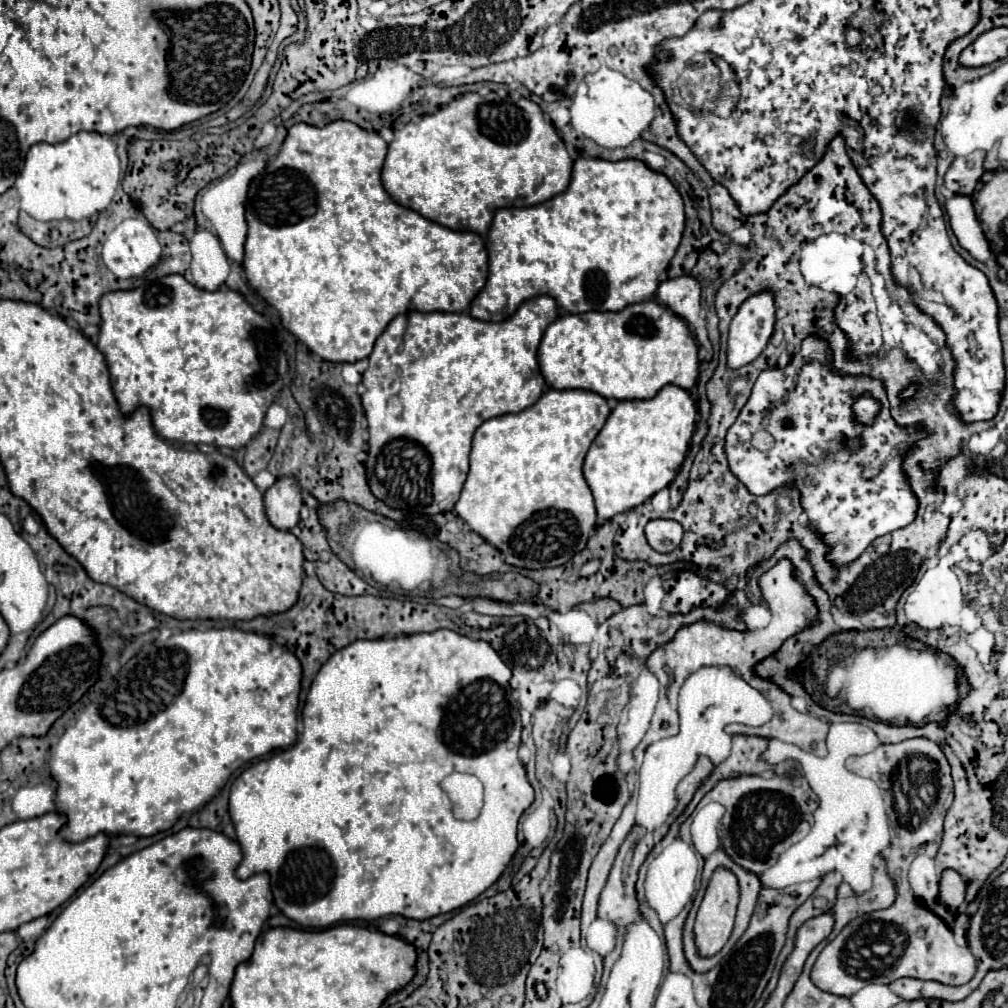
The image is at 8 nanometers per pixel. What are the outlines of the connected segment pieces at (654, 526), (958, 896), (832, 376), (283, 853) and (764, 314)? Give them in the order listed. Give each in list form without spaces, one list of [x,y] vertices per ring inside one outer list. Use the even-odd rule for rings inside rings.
[[[655,519],[645,527],[645,537],[659,553],[671,553],[683,539],[683,527],[671,519]]]
[[[943,871],[941,883],[939,883],[939,899],[949,907],[949,909],[959,909],[965,903],[965,891],[967,883],[957,871]]]
[[[807,337],[801,345],[801,351],[791,359],[791,363],[785,369],[775,367],[763,371],[753,385],[753,393],[747,405],[743,407],[735,425],[727,431],[725,453],[731,471],[753,495],[767,495],[777,487],[793,485],[801,495],[801,507],[809,519],[809,527],[817,535],[821,535],[821,541],[829,549],[825,559],[833,563],[833,567],[845,567],[851,565],[855,559],[859,559],[859,555],[873,539],[887,535],[895,529],[901,529],[915,519],[917,499],[907,487],[907,479],[899,467],[901,467],[903,451],[915,439],[923,437],[923,431],[901,429],[895,425],[895,421],[889,415],[889,401],[881,381],[871,377],[841,377],[831,371],[831,365],[827,361],[829,357],[831,355],[825,341],[817,337]],[[807,351],[813,351],[809,353],[811,355],[809,359],[817,359],[817,361],[803,363],[803,359],[807,359],[805,357]],[[865,393],[869,393],[881,405],[875,423],[867,427],[851,419],[851,403],[855,403],[855,399],[859,399],[859,395]],[[759,429],[765,429],[775,437],[773,449],[757,451],[751,447],[751,437]],[[813,443],[823,449],[821,457],[811,455],[809,447]]]
[[[437,629],[433,633],[417,633],[395,639],[359,639],[339,651],[335,651],[329,661],[319,669],[303,707],[303,733],[295,745],[283,749],[279,755],[257,761],[249,765],[231,785],[229,815],[237,831],[237,843],[243,851],[243,861],[237,869],[237,877],[249,877],[255,871],[267,871],[271,877],[271,891],[275,905],[289,919],[305,927],[331,927],[341,921],[365,919],[375,921],[387,915],[403,915],[407,919],[429,919],[441,913],[455,911],[473,899],[477,899],[485,889],[489,889],[503,869],[515,855],[517,843],[517,823],[525,809],[535,799],[535,791],[527,781],[525,767],[517,755],[521,745],[521,715],[519,703],[513,699],[509,687],[511,669],[499,659],[495,649],[487,641],[469,639],[449,629]],[[451,773],[475,775],[485,787],[483,807],[473,821],[463,821],[453,815],[453,801],[441,787],[441,781]]]
[[[771,291],[745,299],[729,327],[727,365],[737,369],[757,359],[773,335],[773,325],[775,295],[771,295]]]

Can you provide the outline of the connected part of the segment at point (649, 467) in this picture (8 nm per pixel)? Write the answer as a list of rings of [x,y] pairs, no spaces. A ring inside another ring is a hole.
[[[675,385],[663,387],[647,401],[619,401],[605,427],[595,437],[583,465],[583,475],[595,499],[597,517],[611,519],[625,513],[667,487],[687,455],[695,419],[695,401],[687,391]]]

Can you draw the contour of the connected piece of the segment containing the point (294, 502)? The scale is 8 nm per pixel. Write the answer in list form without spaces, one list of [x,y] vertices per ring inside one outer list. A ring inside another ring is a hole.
[[[279,477],[273,487],[265,491],[265,513],[273,527],[289,531],[299,523],[303,495],[295,477]]]

